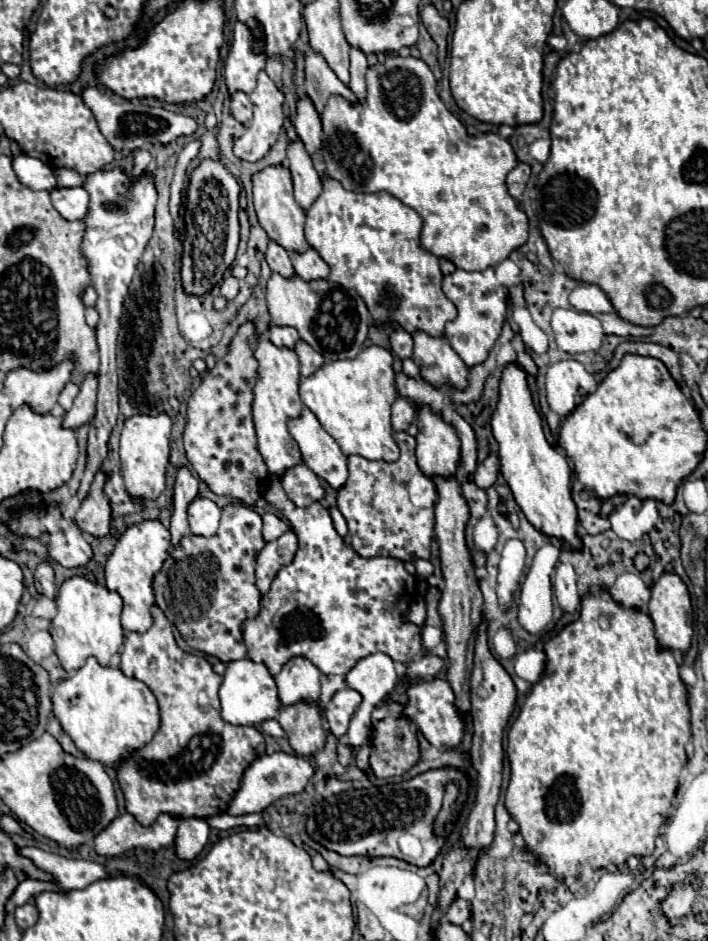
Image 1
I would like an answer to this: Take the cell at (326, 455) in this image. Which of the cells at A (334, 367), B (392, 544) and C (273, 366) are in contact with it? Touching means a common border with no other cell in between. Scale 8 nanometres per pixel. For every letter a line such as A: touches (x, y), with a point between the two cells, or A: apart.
A: touches (326, 431)
B: touches (348, 475)
C: touches (292, 435)

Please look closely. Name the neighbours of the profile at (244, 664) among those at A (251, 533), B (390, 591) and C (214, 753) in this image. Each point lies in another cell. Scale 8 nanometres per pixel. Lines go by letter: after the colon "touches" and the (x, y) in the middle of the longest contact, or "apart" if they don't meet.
A: touches (236, 659)
B: touches (261, 663)
C: touches (221, 714)

